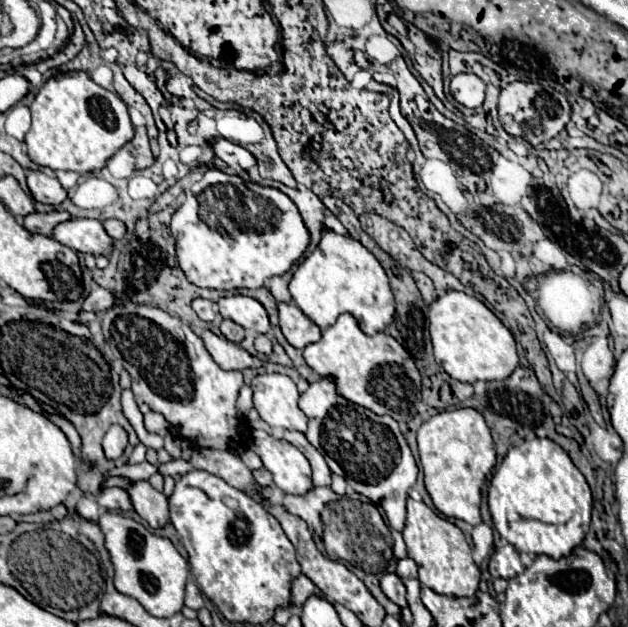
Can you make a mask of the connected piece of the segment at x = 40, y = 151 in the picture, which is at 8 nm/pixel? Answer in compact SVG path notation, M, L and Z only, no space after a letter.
M83 71L57 73L37 93L31 109L31 129L25 135L29 159L53 171L75 171L79 175L103 169L107 159L133 139L127 105L113 91L91 81Z

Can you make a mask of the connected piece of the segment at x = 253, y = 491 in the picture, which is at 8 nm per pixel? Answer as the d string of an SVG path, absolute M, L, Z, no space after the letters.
M195 449L191 455L191 461L175 459L171 463L159 465L163 475L177 475L191 469L203 469L217 477L221 477L231 487L247 493L257 503L265 503L265 497L257 491L257 483L253 479L253 473L245 467L245 463L231 451L215 451L215 449Z

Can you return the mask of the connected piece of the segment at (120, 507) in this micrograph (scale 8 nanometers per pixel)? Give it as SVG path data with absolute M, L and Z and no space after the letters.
M117 487L105 489L105 493L97 497L97 503L105 511L133 511L129 493L125 489L117 489Z

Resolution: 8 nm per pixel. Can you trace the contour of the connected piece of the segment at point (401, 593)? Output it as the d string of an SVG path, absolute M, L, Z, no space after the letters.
M385 573L385 575L383 575L383 579L381 579L381 589L383 589L383 593L385 593L393 603L397 603L399 607L407 607L405 585L403 585L403 581L401 581L395 573Z

